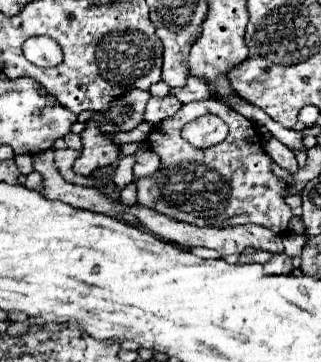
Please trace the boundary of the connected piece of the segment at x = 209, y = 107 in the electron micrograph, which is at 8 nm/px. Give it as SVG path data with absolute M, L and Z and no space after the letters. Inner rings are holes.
M214 98L184 104L174 116L156 124L146 140L150 142L150 150L160 156L160 170L148 178L134 180L138 188L138 206L146 206L172 220L194 226L226 228L252 222L278 234L288 230L292 210L282 196L286 182L274 176L270 168L272 160L262 148L262 134L258 134L254 124L236 110ZM204 114L220 116L228 124L230 134L224 142L208 150L198 150L180 136L180 130L186 122Z

